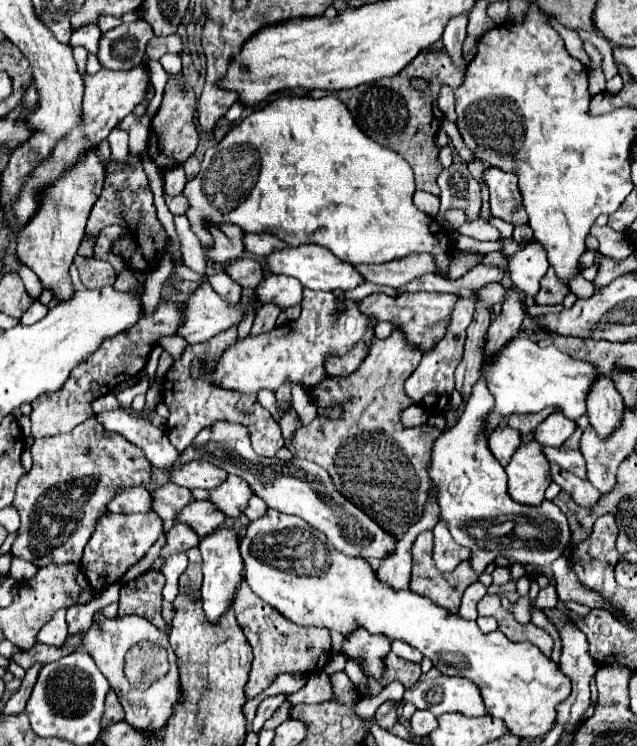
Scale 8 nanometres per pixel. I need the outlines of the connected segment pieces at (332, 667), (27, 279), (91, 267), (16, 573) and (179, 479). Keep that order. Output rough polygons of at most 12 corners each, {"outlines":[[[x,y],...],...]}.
{"outlines":[[[341,653],[331,655],[325,665],[325,673],[345,669],[345,659]],[[19,259],[19,277],[31,297],[43,291],[41,279]],[[85,259],[79,271],[89,289],[115,283],[115,271],[105,261]],[[15,559],[9,575],[17,581],[31,579],[39,571],[31,561]],[[191,461],[171,469],[173,483],[187,489],[215,489],[227,471]]]}

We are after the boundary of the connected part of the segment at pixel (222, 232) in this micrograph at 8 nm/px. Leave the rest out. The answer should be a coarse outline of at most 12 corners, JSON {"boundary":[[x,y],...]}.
{"boundary":[[235,225],[215,229],[207,257],[223,265],[245,253],[245,231]]}

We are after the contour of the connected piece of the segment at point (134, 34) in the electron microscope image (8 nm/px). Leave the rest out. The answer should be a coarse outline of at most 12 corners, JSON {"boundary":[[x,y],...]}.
{"boundary":[[145,19],[101,35],[99,63],[129,69],[145,57],[153,29]]}

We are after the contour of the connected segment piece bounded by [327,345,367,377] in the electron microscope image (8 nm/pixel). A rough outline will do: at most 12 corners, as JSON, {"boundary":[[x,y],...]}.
{"boundary":[[363,345],[327,361],[335,377],[351,375],[367,357]]}

